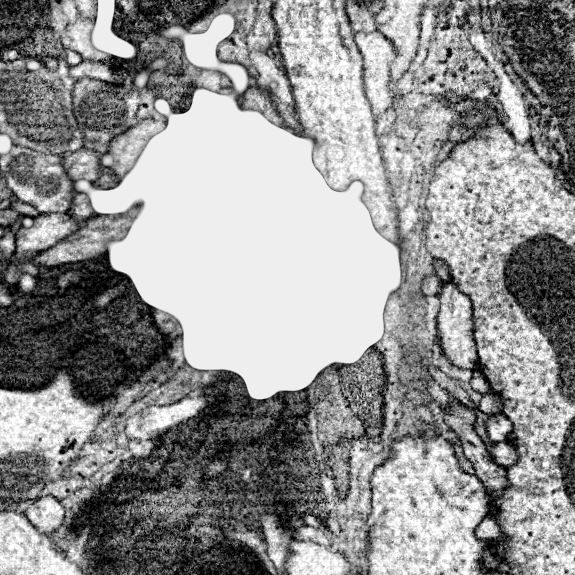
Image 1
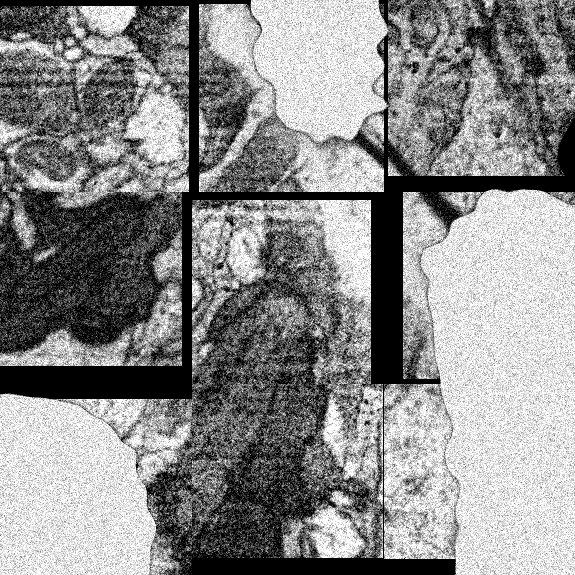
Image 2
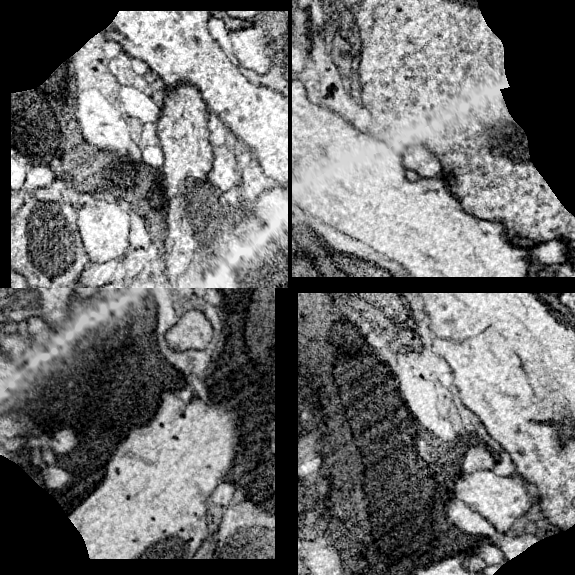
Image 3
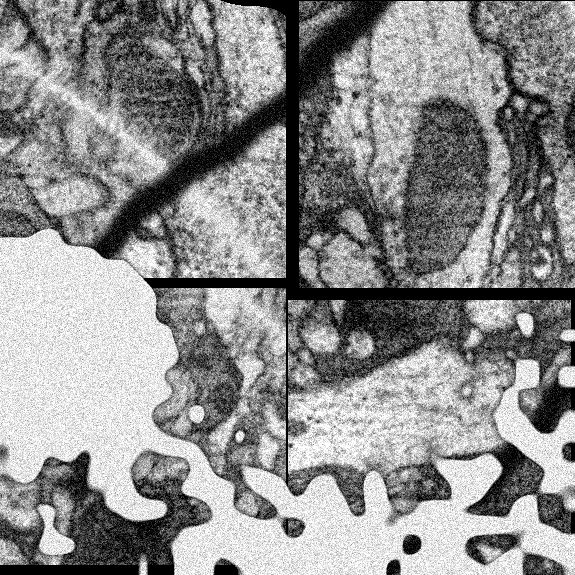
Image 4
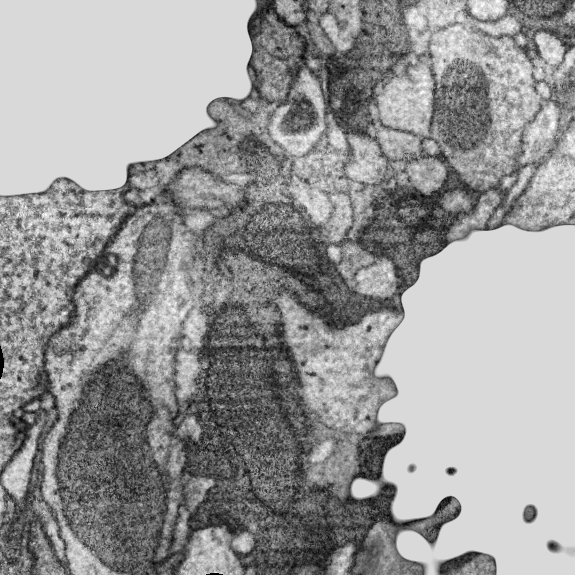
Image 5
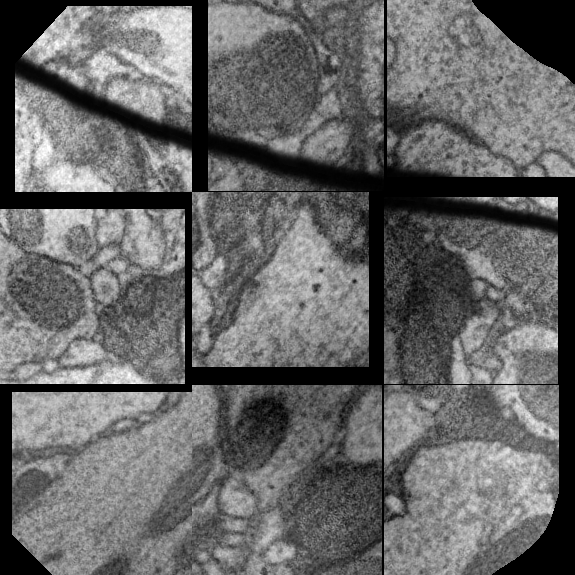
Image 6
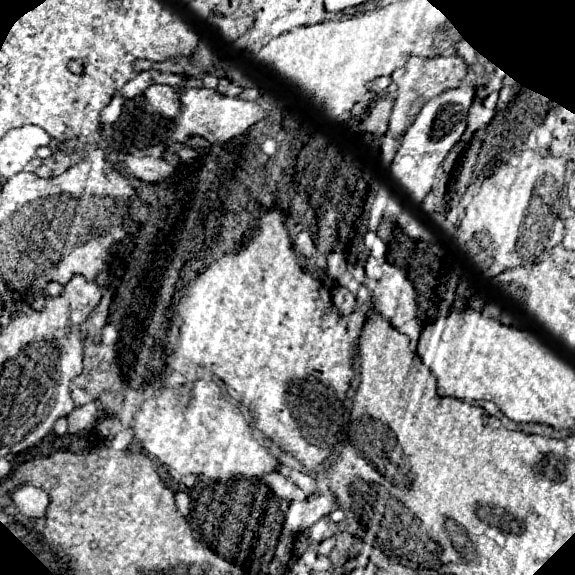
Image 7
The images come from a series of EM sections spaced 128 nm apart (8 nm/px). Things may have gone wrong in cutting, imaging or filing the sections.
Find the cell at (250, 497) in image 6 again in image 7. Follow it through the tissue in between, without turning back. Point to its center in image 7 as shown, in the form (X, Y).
(301, 516)

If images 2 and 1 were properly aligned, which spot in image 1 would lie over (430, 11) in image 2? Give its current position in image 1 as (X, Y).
(434, 10)

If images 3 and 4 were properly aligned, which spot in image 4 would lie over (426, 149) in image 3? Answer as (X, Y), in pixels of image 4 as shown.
(160, 220)

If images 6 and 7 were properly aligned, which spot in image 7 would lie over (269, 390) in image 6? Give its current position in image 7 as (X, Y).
(318, 386)

